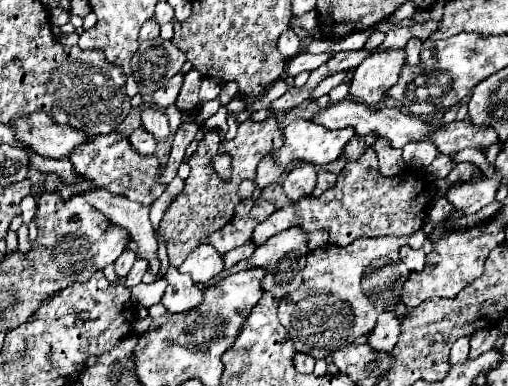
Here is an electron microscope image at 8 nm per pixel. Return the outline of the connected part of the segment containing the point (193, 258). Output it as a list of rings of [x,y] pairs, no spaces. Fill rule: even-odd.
[[[201,244],[197,246],[181,264],[181,272],[189,274],[195,282],[209,282],[223,270],[223,258],[217,254],[213,246]]]

